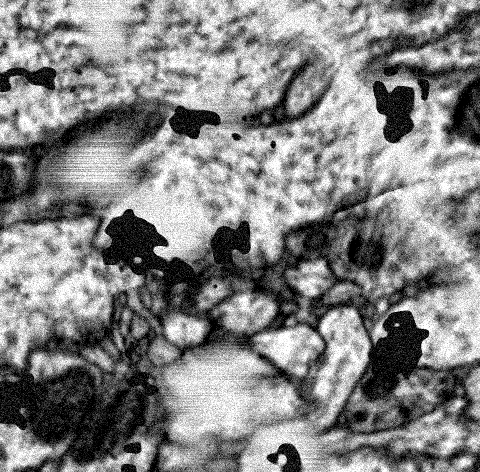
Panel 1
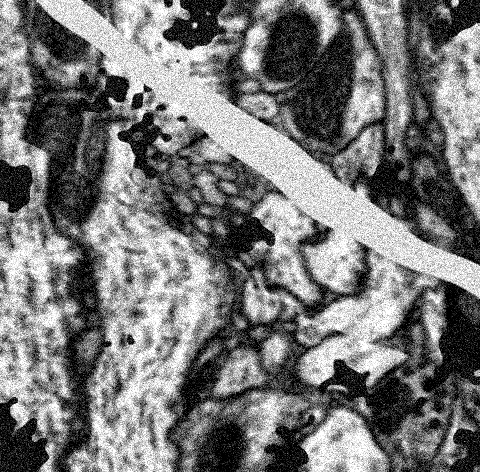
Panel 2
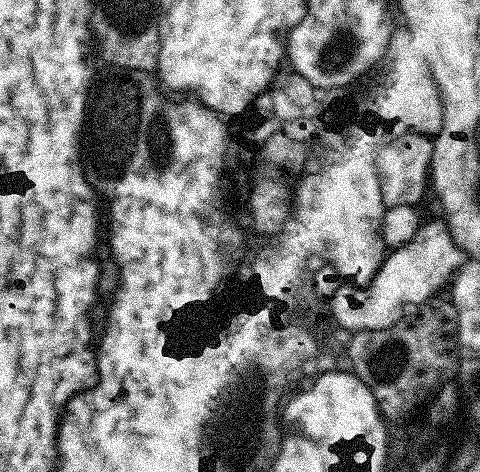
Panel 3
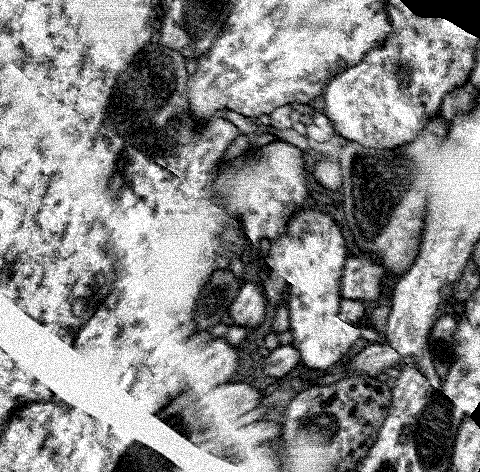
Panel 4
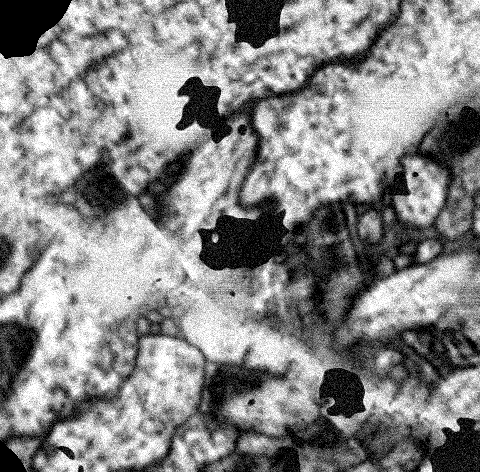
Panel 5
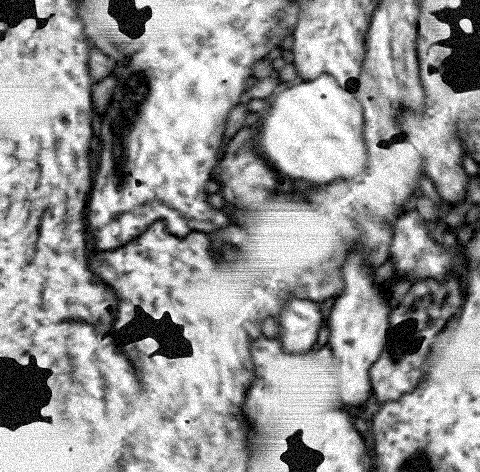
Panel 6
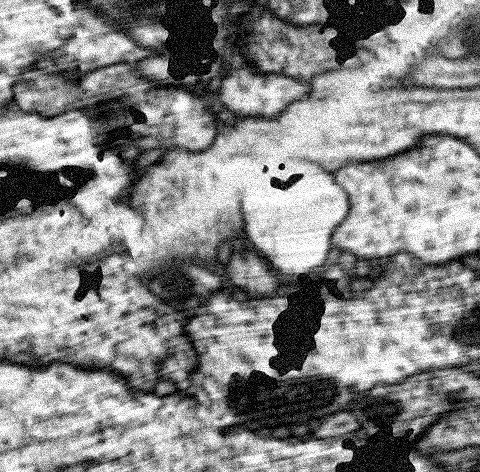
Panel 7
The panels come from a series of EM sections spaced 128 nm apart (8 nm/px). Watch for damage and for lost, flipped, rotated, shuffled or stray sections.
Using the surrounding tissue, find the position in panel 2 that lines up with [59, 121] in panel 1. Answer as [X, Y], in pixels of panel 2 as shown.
[16, 99]

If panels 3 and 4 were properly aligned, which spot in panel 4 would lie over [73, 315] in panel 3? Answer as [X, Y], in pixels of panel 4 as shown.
[73, 289]

